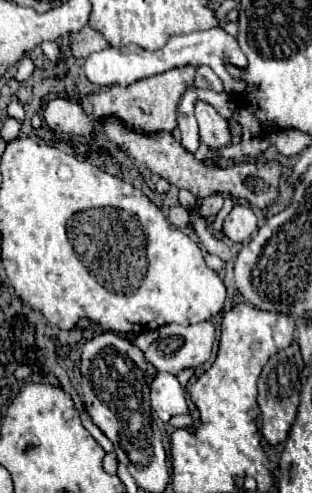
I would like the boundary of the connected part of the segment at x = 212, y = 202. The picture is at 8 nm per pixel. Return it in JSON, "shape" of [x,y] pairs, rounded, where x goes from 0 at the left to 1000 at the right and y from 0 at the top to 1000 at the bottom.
{"shape":[[[683,394],[683,398],[657,398],[638,406],[638,430],[651,442],[689,438],[702,426],[715,422],[715,398],[708,394]]]}

